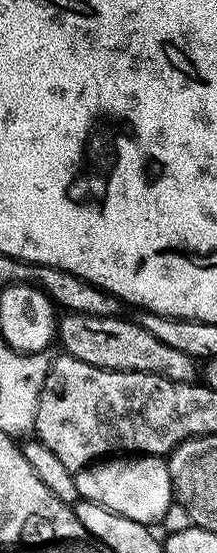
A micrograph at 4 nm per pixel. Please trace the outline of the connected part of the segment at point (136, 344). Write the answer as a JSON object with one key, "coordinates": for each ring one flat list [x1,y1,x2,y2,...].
{"coordinates":[[63,313,56,322,57,341,62,341,61,349,65,353,96,368,144,372,164,376,173,382,192,382,199,377,200,370,196,359,161,340,156,340,156,336,138,325,137,321,130,319,129,322,122,317,101,318,95,314]]}

